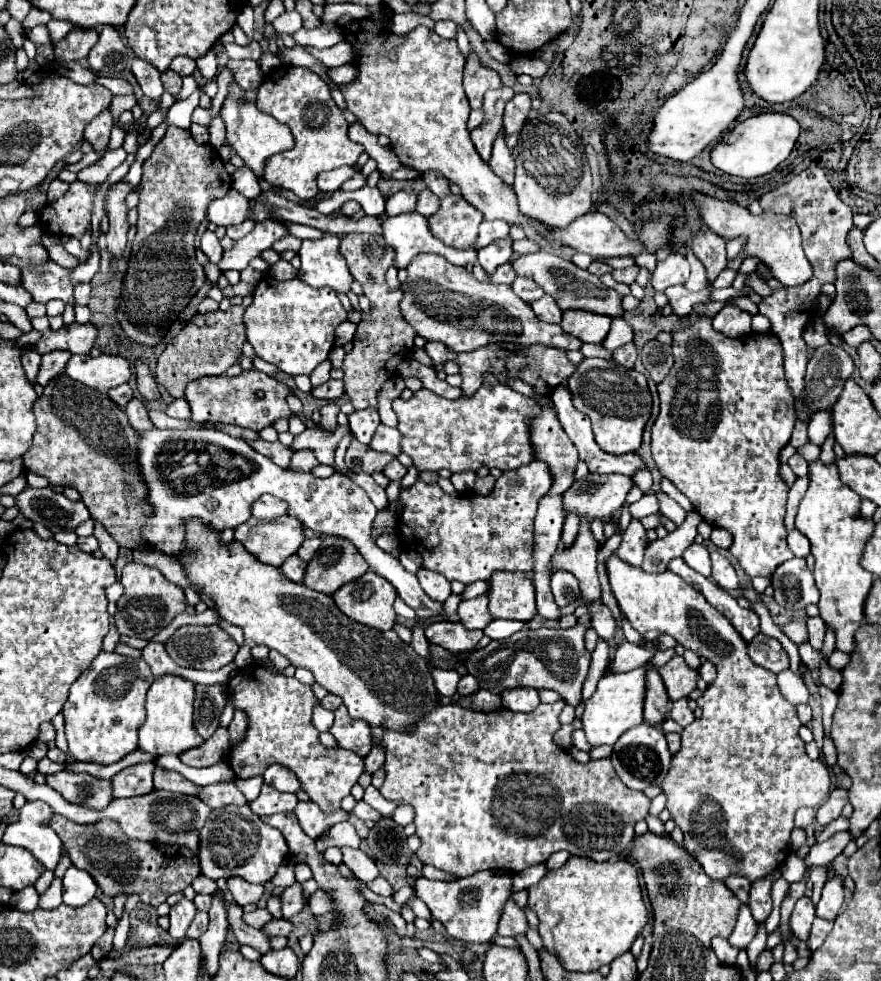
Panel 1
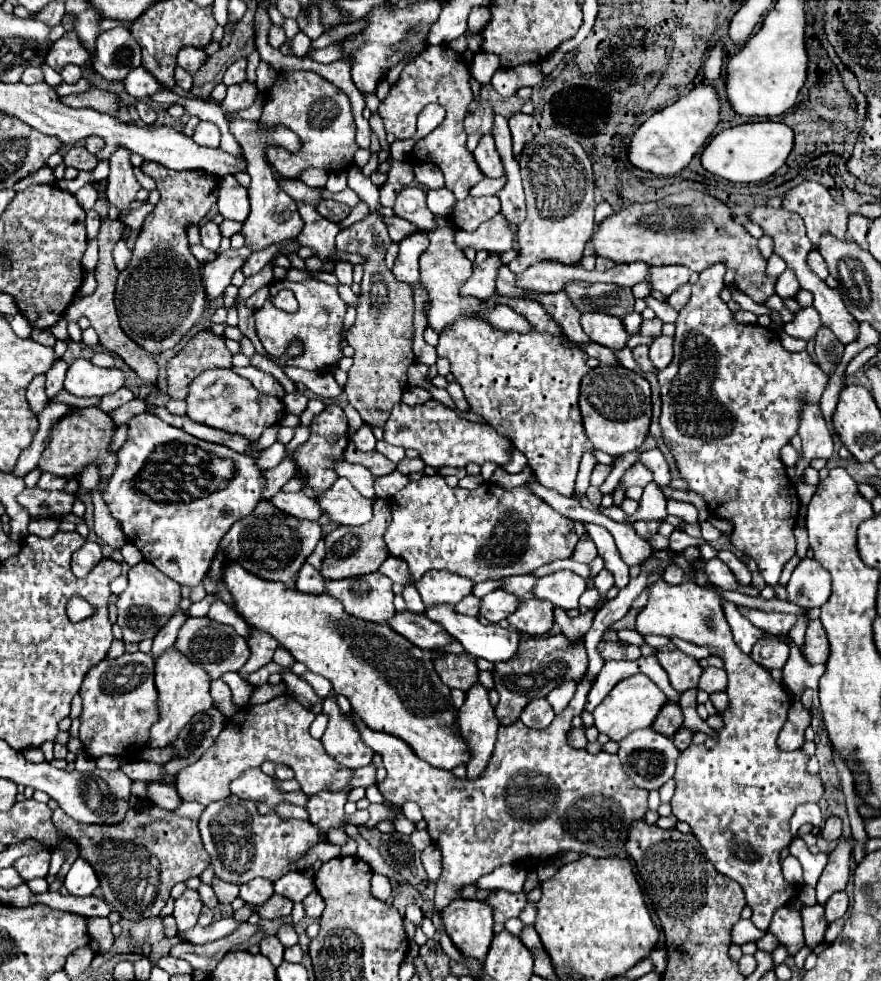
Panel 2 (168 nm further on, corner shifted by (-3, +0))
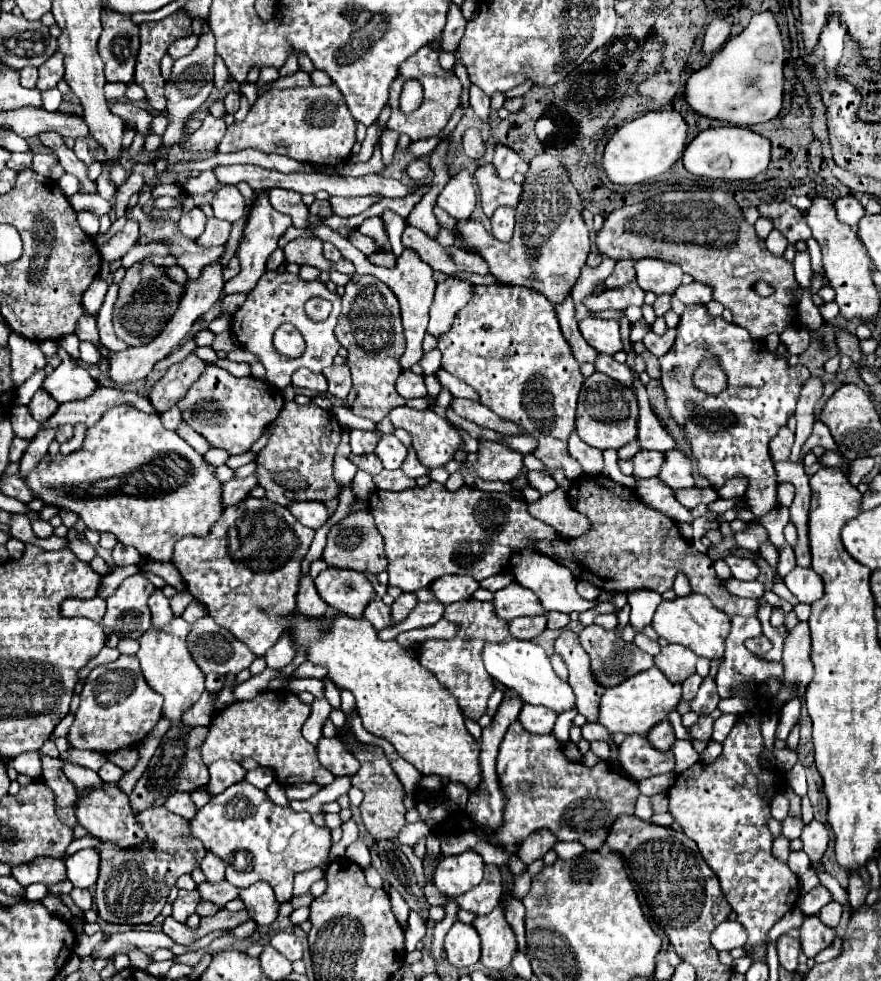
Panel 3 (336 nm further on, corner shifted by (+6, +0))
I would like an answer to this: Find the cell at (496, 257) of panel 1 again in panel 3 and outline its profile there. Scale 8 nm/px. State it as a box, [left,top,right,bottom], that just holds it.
[427,276,475,338]

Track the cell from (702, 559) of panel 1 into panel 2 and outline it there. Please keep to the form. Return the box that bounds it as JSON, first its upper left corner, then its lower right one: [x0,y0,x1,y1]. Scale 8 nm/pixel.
[706,558,760,596]

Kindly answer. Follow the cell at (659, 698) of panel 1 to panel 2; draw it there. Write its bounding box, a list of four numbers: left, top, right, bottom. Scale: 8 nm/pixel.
[652,702,684,738]

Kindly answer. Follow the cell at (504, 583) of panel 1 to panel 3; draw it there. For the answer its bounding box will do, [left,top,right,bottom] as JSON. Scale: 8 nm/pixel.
[509,616,547,640]

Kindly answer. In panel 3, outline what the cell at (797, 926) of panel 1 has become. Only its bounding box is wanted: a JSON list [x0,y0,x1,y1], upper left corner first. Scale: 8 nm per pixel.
[799,916,835,958]

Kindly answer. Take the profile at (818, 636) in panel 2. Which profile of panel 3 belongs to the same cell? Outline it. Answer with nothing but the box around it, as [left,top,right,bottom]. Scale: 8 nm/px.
[783,622,813,698]

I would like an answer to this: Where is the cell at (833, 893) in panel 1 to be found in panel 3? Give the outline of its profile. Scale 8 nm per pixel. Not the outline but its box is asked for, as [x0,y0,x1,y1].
[819,902,841,928]

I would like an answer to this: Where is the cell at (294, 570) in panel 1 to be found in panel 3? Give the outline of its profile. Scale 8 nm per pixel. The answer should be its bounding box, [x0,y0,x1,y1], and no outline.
[297,574,329,618]

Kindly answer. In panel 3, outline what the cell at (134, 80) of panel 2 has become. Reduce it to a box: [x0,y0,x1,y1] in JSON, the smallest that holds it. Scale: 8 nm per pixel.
[105,82,129,100]

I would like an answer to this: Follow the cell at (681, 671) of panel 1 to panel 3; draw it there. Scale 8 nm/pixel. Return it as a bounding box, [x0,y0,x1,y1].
[653,644,697,682]

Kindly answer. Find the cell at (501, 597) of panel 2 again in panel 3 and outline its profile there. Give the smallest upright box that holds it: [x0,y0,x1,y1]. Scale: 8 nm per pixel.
[491,584,543,622]

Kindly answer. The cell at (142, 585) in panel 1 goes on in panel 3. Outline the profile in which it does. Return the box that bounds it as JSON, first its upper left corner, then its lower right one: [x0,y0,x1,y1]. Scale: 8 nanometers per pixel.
[103,572,155,638]

